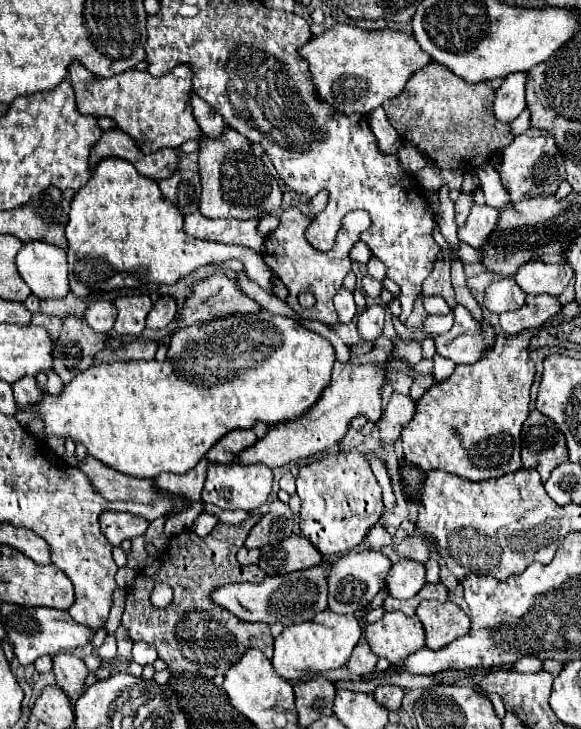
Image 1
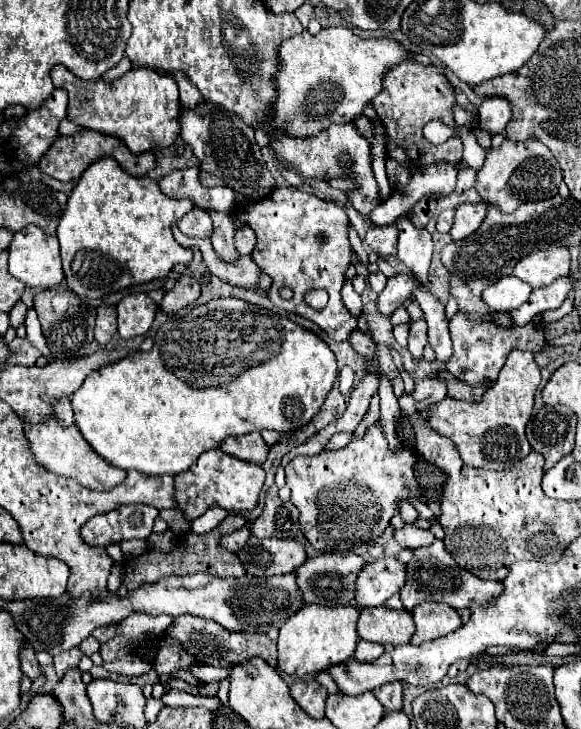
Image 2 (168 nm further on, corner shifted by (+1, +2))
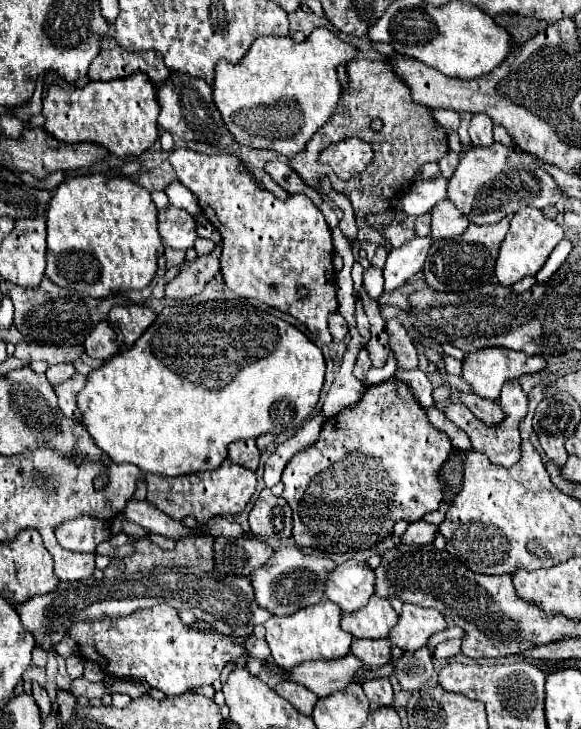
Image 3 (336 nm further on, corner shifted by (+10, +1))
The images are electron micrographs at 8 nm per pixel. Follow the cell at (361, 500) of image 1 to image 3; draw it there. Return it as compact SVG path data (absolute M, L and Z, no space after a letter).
M383 381L367 389L357 405L341 411L323 425L319 441L297 453L283 471L283 499L293 509L293 539L297 547L319 549L325 553L355 553L375 547L393 531L395 521L419 521L425 513L437 511L443 491L437 471L451 453L445 433L427 423L425 409L417 403L405 383Z

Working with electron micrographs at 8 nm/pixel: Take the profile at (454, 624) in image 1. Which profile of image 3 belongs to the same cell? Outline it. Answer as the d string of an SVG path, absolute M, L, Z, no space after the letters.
M405 603L399 623L389 633L389 639L403 651L415 651L423 647L431 635L445 629L445 617L439 611Z

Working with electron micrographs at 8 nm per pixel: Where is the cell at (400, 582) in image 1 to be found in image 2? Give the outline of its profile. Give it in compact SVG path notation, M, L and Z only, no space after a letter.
M378 558L374 562L366 562L356 576L356 606L382 606L404 584L404 570L404 564L400 564L396 558Z

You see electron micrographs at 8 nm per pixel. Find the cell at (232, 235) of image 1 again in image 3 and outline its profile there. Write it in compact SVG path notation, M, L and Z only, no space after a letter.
M169 207L167 211L159 211L159 235L173 249L191 249L197 239L195 219L177 207Z

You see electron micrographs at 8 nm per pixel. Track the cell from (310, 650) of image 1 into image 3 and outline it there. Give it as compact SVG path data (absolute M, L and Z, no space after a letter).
M321 601L313 607L299 609L293 615L277 617L273 615L267 623L267 643L271 647L271 657L281 669L293 669L301 665L301 661L317 661L317 659L339 659L349 653L349 645L353 641L351 633L345 633L339 627L341 607L333 605L333 601Z

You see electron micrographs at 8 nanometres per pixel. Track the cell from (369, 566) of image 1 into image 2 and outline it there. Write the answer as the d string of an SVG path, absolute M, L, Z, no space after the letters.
M318 554L310 556L304 564L300 564L296 574L296 586L302 592L302 602L306 604L350 604L354 600L354 576L358 568L362 568L362 558L356 554Z

